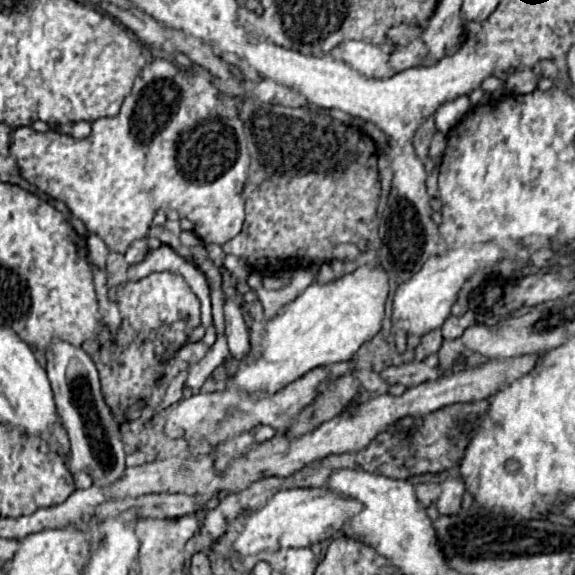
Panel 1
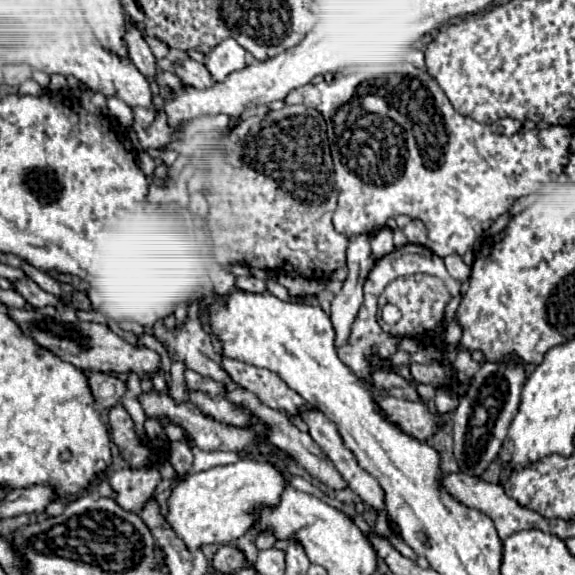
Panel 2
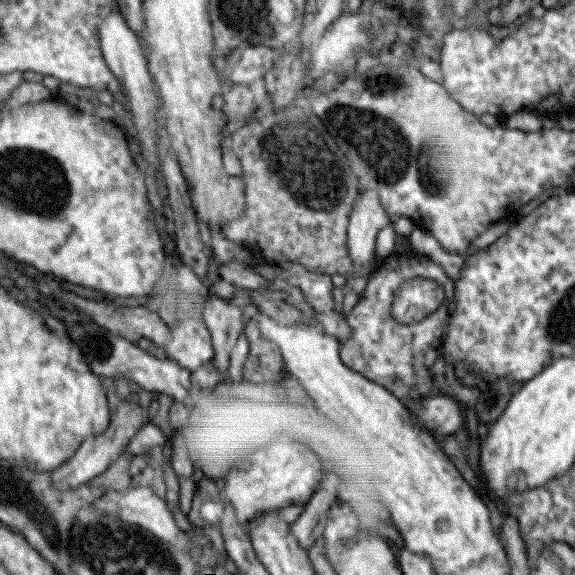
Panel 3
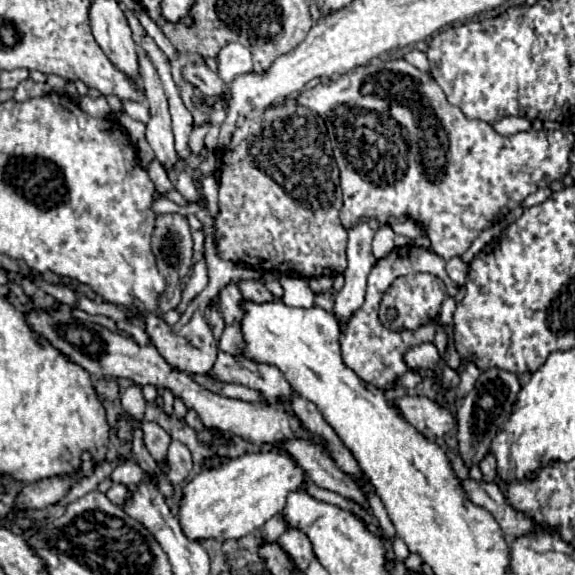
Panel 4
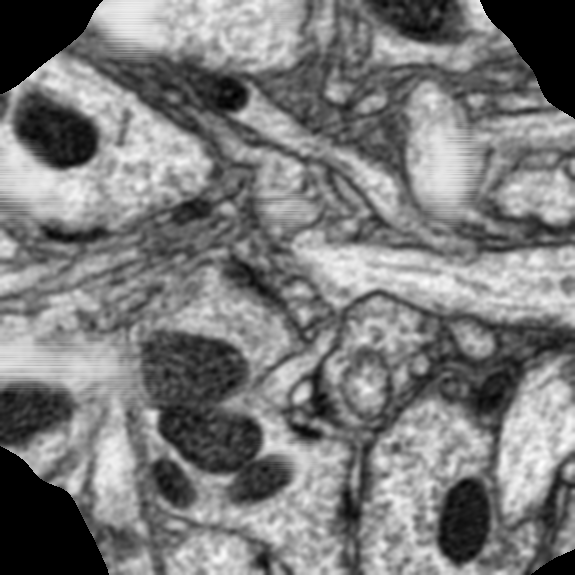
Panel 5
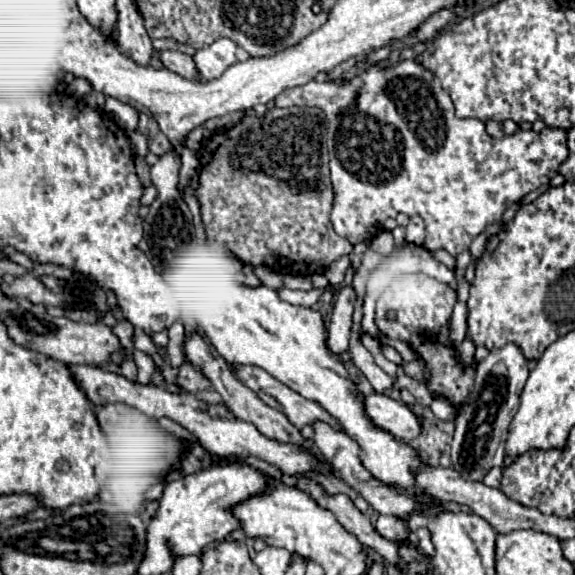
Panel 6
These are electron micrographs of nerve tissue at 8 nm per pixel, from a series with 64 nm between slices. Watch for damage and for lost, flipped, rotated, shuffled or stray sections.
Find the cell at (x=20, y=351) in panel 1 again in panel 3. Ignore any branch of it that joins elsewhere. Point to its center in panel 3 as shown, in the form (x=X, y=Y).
(x=537, y=439)

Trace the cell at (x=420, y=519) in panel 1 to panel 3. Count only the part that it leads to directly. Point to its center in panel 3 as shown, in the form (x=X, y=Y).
(x=285, y=473)

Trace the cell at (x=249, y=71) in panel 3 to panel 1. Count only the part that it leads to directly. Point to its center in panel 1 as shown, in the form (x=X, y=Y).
(x=371, y=61)

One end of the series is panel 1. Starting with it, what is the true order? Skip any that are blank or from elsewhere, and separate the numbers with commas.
1, 6, 2, 4, 5, 3

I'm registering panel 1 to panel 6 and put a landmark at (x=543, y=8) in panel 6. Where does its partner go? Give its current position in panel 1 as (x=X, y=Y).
(x=31, y=8)

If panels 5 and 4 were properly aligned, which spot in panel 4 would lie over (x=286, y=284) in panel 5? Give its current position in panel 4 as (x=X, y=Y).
(x=284, y=289)

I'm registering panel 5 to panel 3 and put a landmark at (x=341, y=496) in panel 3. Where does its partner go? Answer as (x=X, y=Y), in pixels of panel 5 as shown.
(x=490, y=217)

